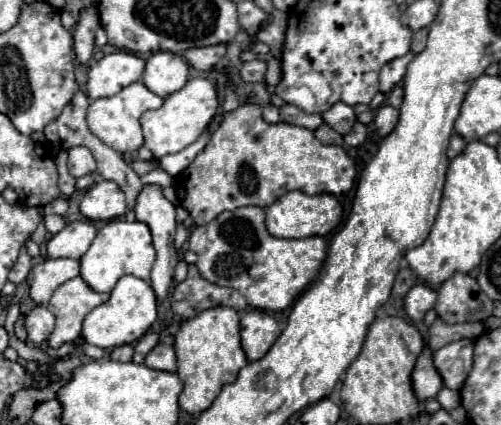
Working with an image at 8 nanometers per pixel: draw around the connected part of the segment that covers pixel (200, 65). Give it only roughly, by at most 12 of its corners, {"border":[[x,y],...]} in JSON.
{"border":[[225,45],[193,47],[185,61],[197,71],[211,71],[225,55]]}

